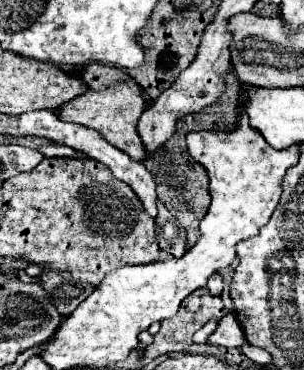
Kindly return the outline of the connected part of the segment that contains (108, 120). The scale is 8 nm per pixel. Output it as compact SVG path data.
M93 63L87 65L81 71L81 79L87 83L87 93L81 97L75 97L73 101L69 101L69 105L63 105L57 113L63 121L69 123L79 123L85 125L89 129L99 131L113 147L125 151L133 161L143 163L149 153L137 133L137 121L141 117L141 113L147 109L145 99L143 99L143 89L141 85L127 73L123 73L117 67L107 67L101 63Z

